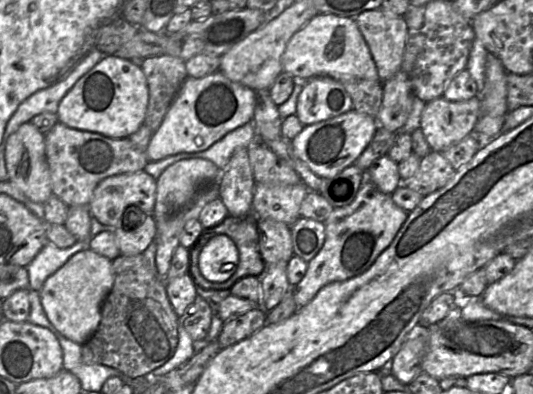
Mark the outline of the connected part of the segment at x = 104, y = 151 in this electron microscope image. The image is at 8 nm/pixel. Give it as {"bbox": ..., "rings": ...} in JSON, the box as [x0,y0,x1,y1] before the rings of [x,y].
{"bbox":[45,122,149,208],"rings":[[[60,122],[45,135],[45,145],[52,192],[68,207],[89,208],[93,192],[102,180],[143,171],[149,162],[146,150],[138,149],[130,139],[111,139],[98,133],[72,129]]]}

